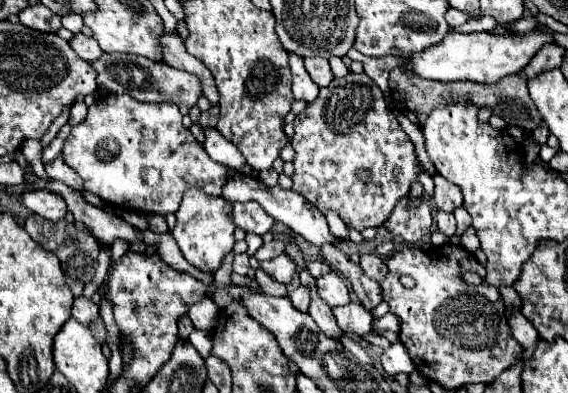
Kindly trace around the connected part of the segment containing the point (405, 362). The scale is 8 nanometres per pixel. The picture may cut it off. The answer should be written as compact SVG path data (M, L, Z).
M395 342L381 354L381 364L389 376L395 376L397 372L411 372L413 368L411 356L401 342Z

